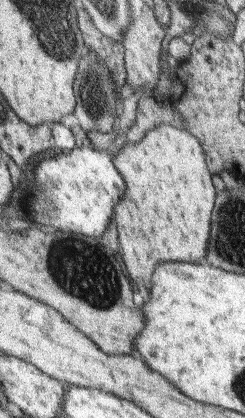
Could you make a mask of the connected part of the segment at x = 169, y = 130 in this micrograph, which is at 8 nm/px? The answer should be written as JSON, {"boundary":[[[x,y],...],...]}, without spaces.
{"boundary":[[[162,124],[144,135],[142,139],[131,142],[129,139],[120,150],[116,150],[113,164],[125,178],[123,199],[115,205],[114,219],[117,225],[119,245],[125,271],[135,285],[145,289],[151,287],[149,273],[154,274],[161,262],[177,261],[202,263],[209,247],[211,217],[216,200],[212,174],[207,167],[207,159],[199,139],[191,136],[183,128]]]}

